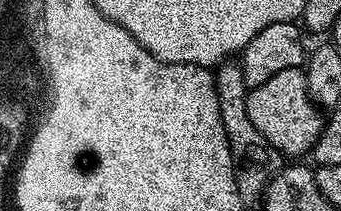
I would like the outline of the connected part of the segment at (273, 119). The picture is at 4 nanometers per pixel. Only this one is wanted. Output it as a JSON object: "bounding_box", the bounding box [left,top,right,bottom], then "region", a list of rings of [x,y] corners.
{"bounding_box":[246,69,324,159],"region":[[[302,69],[280,71],[280,75],[272,75],[268,83],[253,86],[247,92],[246,102],[248,119],[252,119],[256,131],[260,131],[260,135],[264,135],[264,139],[268,139],[283,158],[298,159],[301,153],[309,154],[313,150],[322,133],[324,117],[308,95],[306,74]]]}

